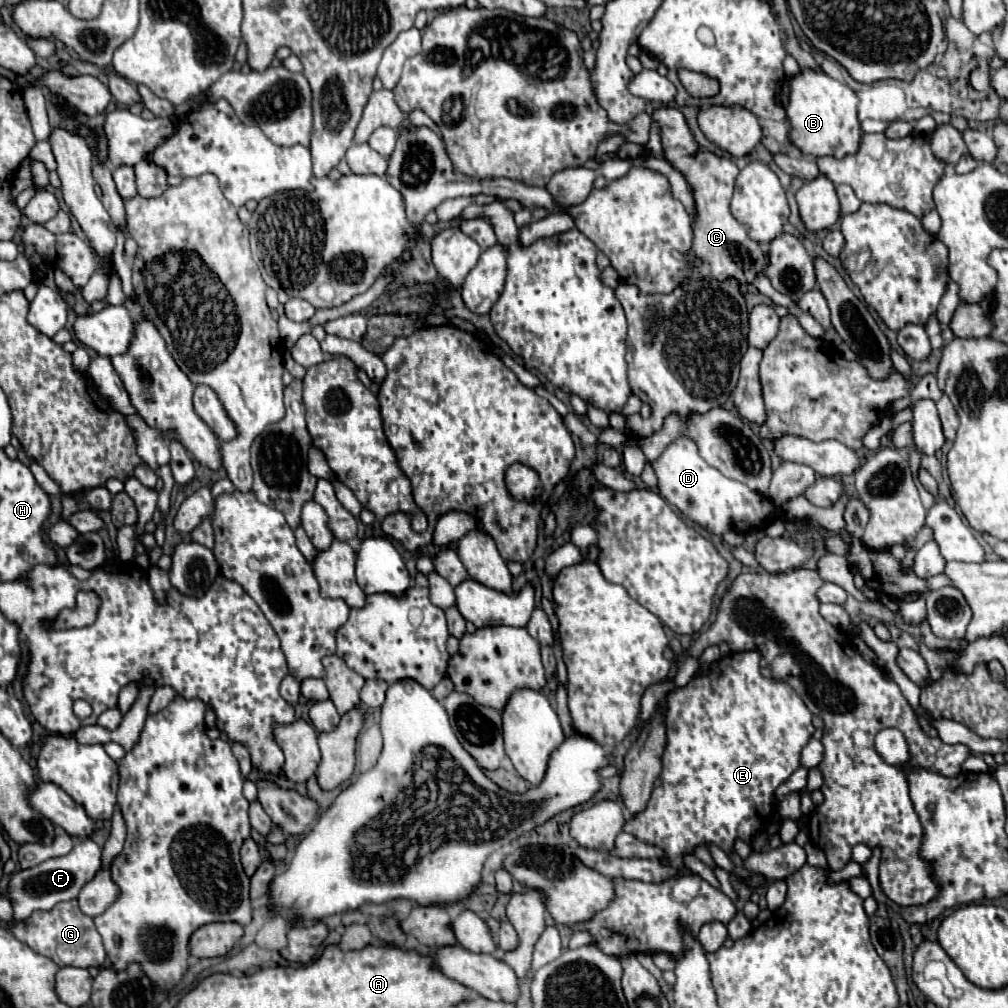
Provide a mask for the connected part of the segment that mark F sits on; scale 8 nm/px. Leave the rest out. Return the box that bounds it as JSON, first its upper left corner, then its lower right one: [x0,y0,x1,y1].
[5,840,103,922]

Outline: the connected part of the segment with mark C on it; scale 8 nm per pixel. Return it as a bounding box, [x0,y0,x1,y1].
[653,108,767,284]

